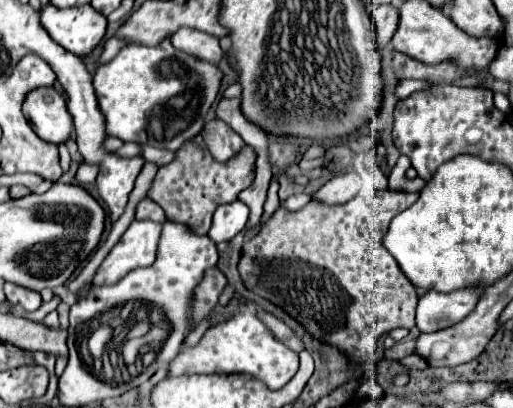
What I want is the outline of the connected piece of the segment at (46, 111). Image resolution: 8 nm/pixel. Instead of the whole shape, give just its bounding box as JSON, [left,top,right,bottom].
[23,87,73,145]

